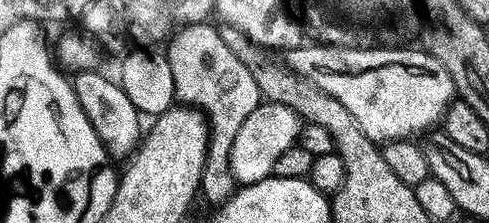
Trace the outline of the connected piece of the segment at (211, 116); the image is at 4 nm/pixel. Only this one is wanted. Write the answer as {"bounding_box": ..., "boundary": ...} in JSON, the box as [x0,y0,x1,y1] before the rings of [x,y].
{"bounding_box":[168,22,264,207],"boundary":[[[205,22],[179,30],[171,40],[168,61],[175,78],[177,102],[201,111],[210,125],[211,136],[201,194],[212,207],[219,207],[231,198],[238,185],[230,165],[236,136],[247,119],[262,105],[264,96],[250,67],[224,44],[219,28],[212,26]]]}

